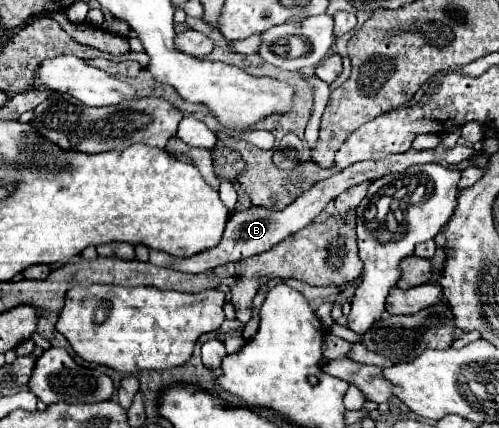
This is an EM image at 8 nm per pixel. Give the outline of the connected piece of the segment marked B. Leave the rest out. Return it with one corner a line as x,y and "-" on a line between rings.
439,143
435,149
425,149
425,151
417,151
417,149
409,149
401,155
387,155
385,159
379,159
379,161
359,161
359,163
353,163
351,167
335,173
333,177
329,179
323,179
319,183
315,183
309,191
305,191
303,195
299,195
291,205
287,205
285,209
265,209
265,207
249,207
245,211
239,211
235,215
231,215
229,223
227,223
227,229
223,233
223,239
217,247
213,249
207,249
207,251
201,251
197,255
191,255
191,257
173,257
165,251
151,251
149,253
149,263
155,265
155,267
173,267
175,271
181,271
181,273
203,273
203,271
211,271
215,269
217,265
223,265
223,263
231,263
231,261
241,261
245,257
251,257
251,255
257,255
257,253
263,253
263,251
269,251
275,243
283,241
287,235
291,235
293,231
299,231
303,227
307,227
325,207
329,201
333,201
339,193
347,191
349,187
353,185
359,185
363,181
369,181
369,179
379,179
383,175
389,175
389,173
397,173
397,171
405,171
409,169
411,165
419,165
419,163
429,163
429,161
447,161
447,163
459,163
459,161
465,161
465,159
475,159
483,153
477,153
473,147
469,145
455,145
455,147
445,147
443,143

